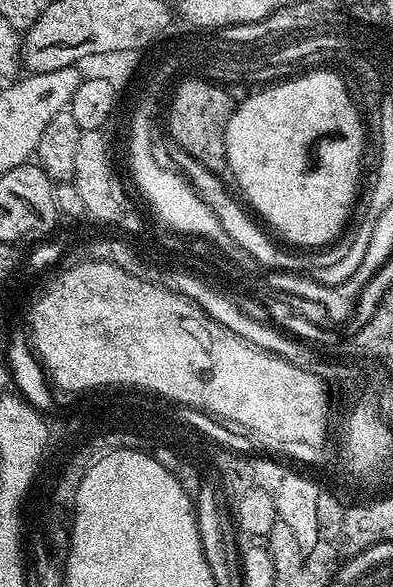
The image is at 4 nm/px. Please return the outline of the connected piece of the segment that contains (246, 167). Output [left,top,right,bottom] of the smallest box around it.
[225,68,366,248]

